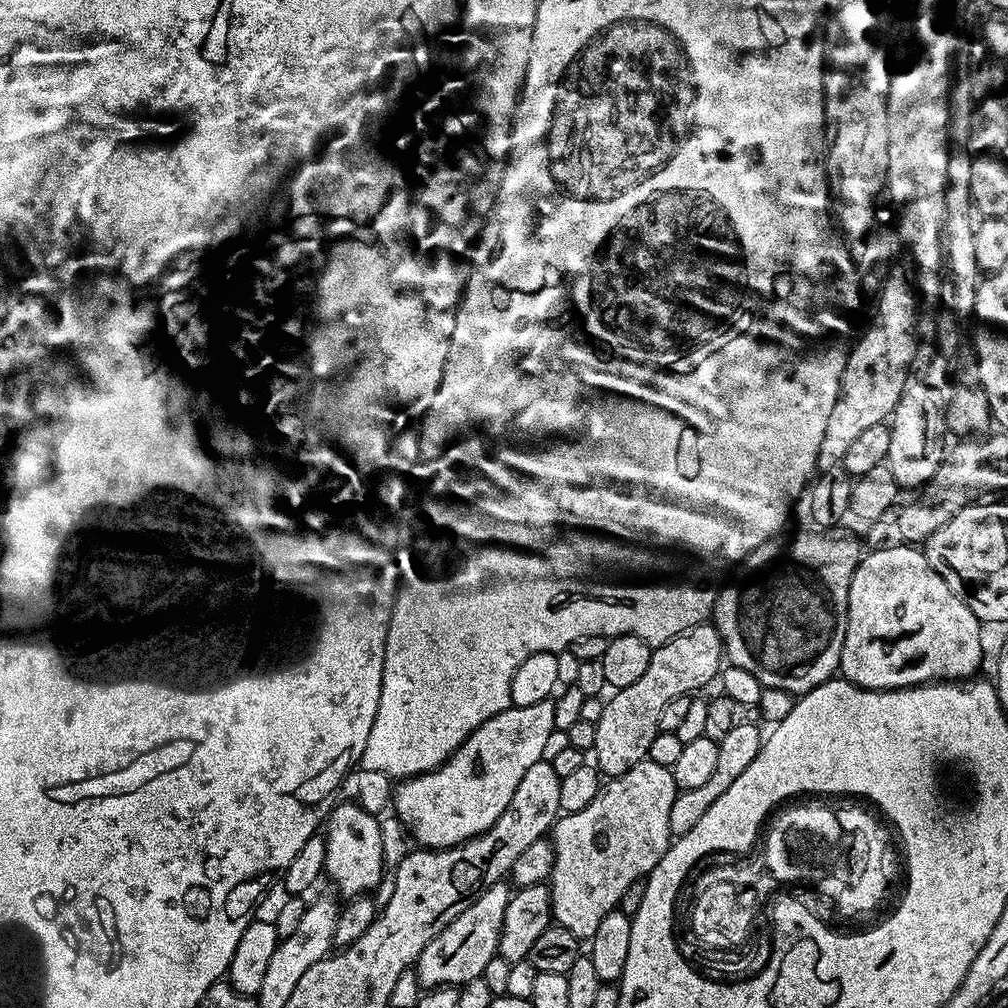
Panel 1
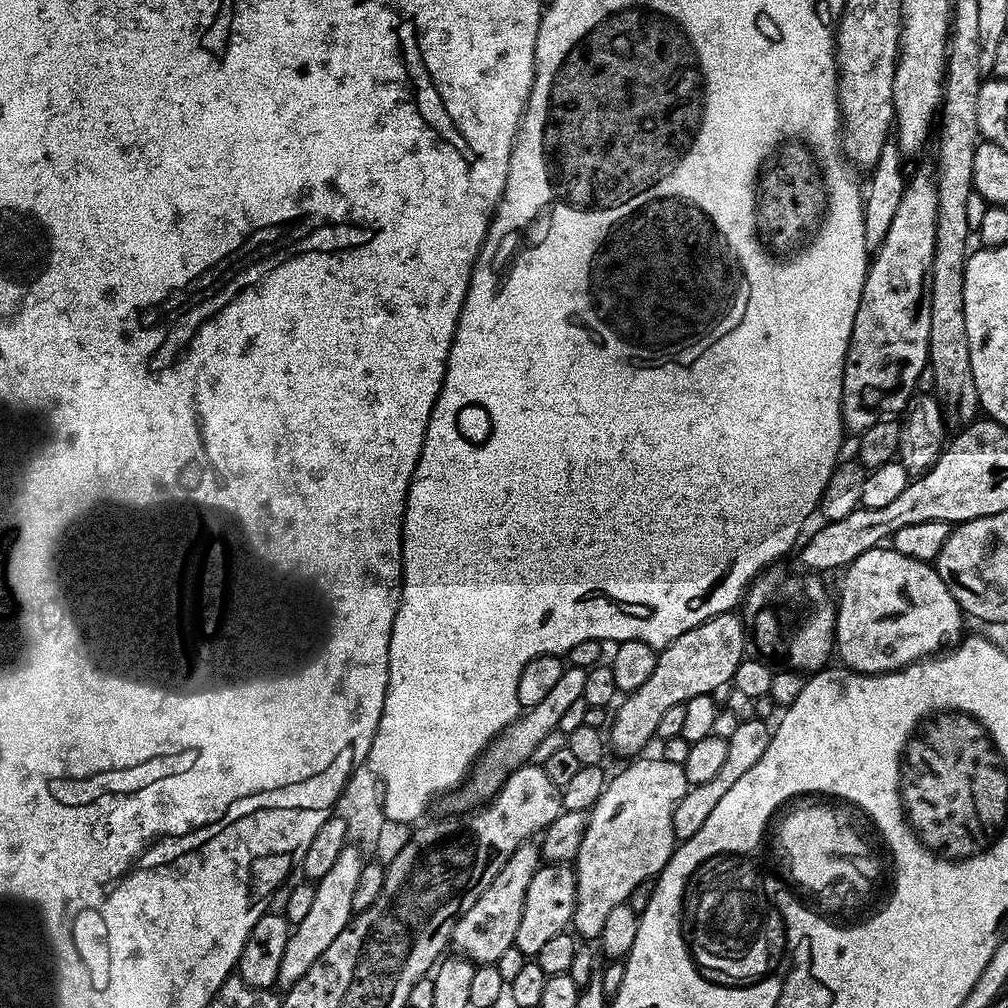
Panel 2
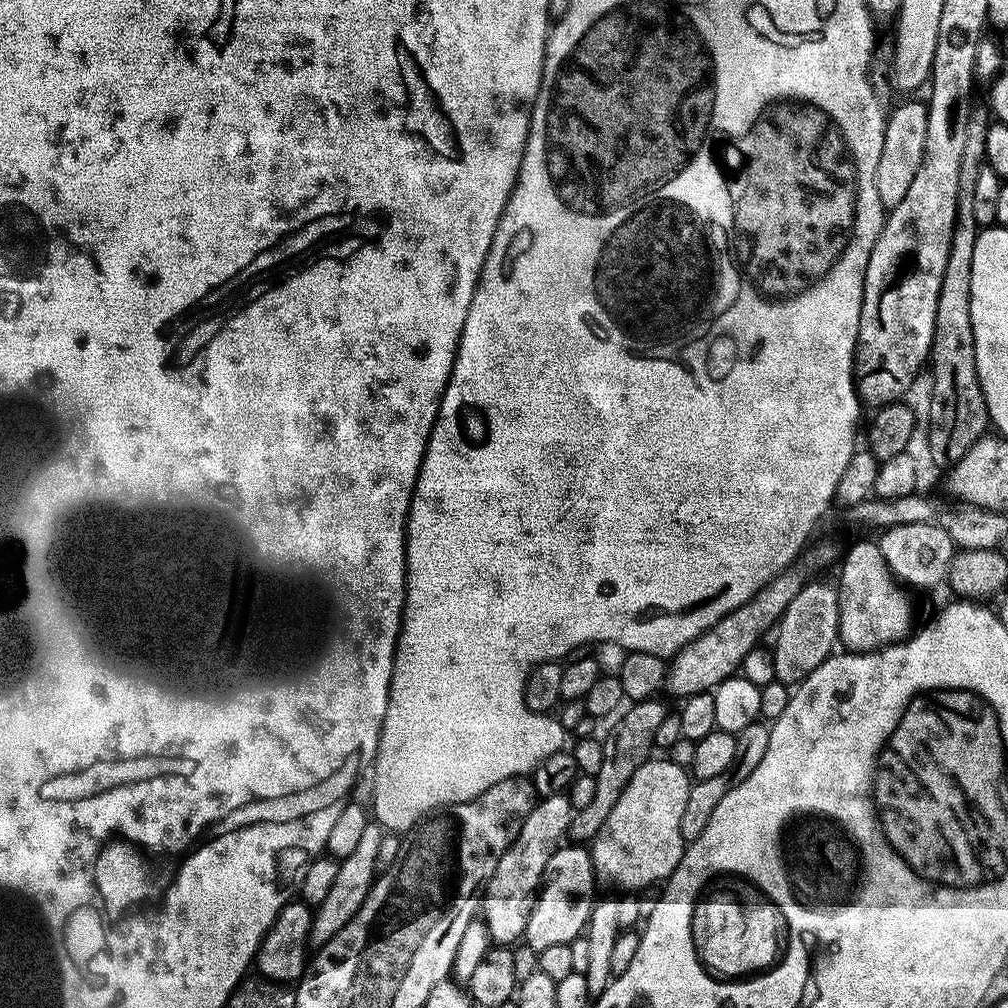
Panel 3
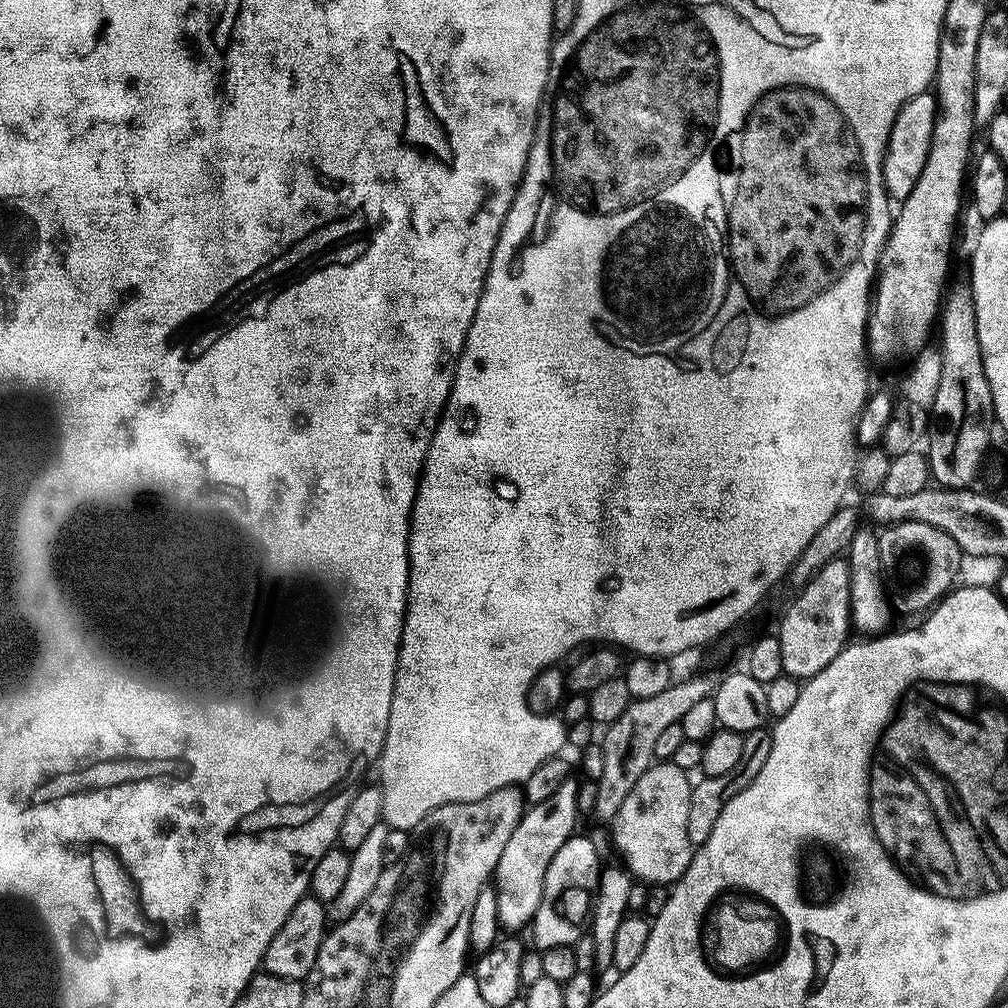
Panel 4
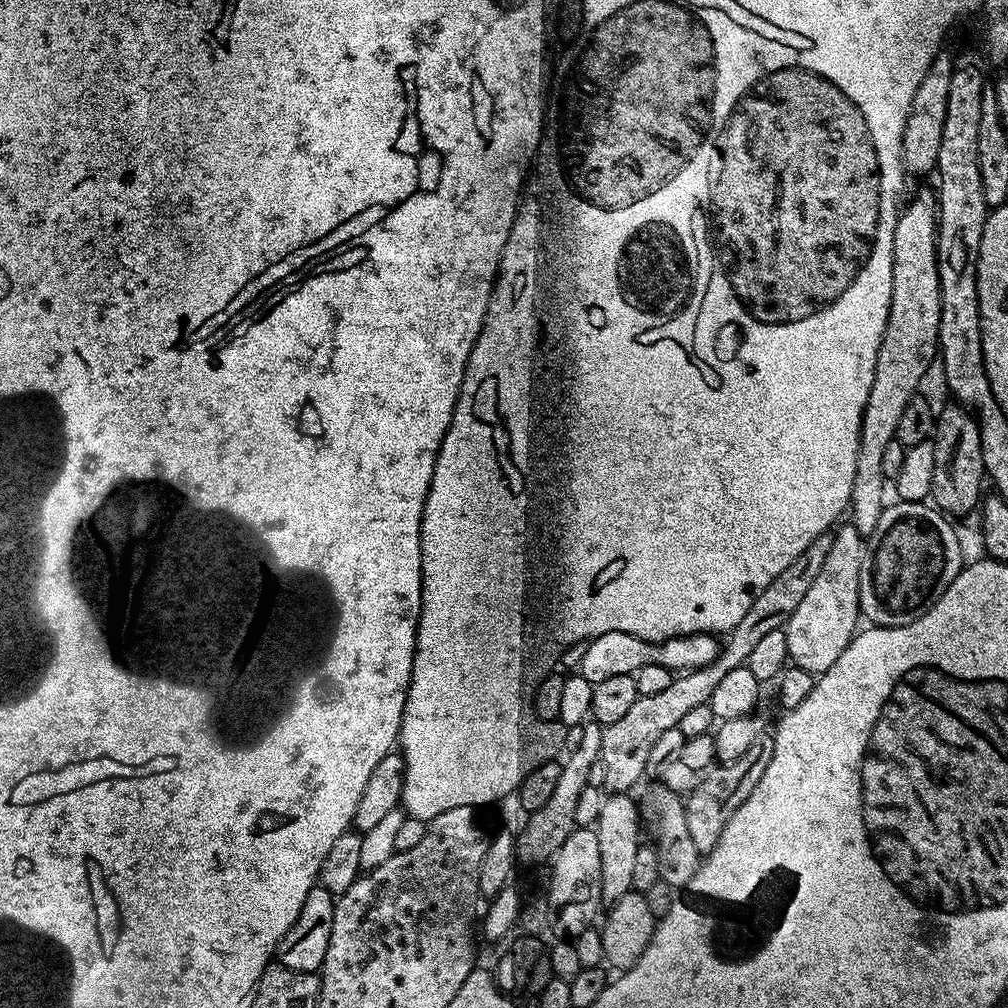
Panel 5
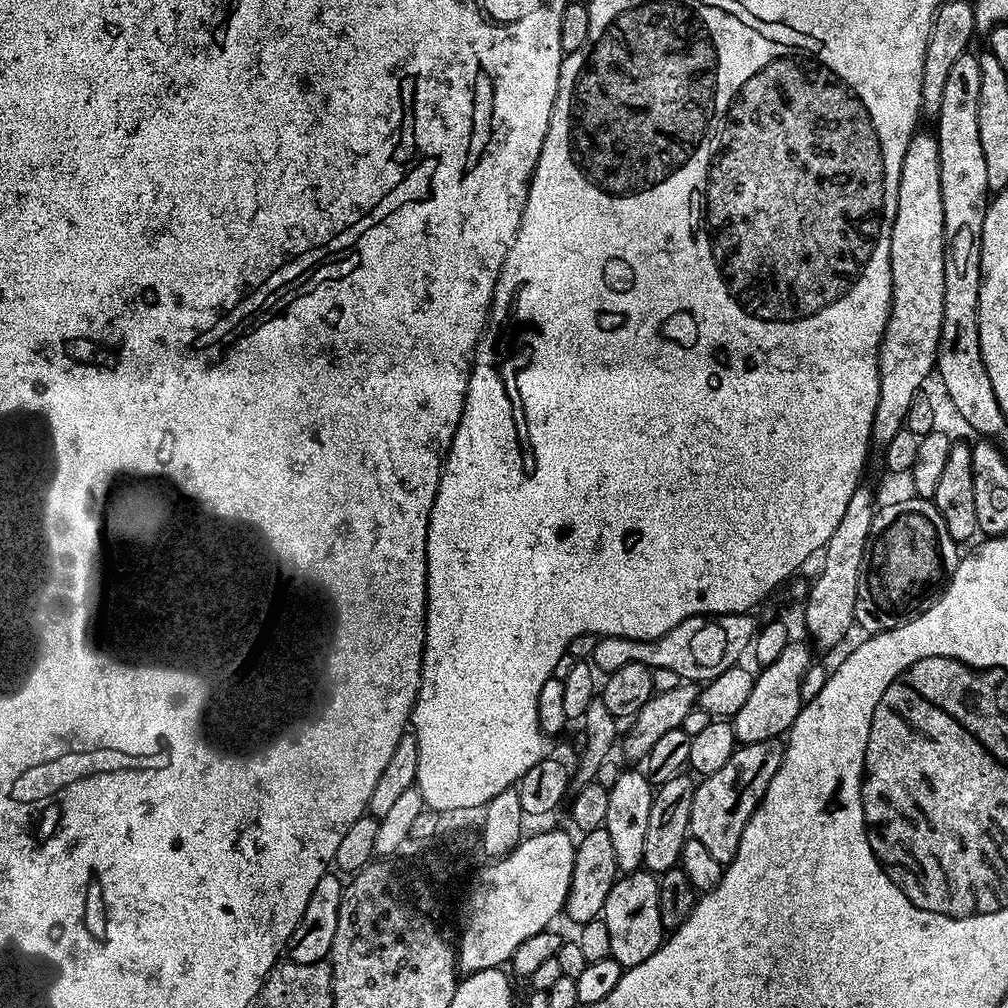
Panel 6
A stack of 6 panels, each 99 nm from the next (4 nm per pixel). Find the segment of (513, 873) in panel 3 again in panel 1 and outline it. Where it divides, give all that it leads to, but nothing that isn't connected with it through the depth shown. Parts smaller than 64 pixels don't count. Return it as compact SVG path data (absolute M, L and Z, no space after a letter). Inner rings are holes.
M507 883L490 886L471 906L462 910L462 914L458 914L458 918L454 918L454 922L450 922L450 926L446 926L446 930L442 930L442 934L434 938L434 942L430 942L422 950L414 965L416 980L421 989L459 986L483 977L486 962L498 955L502 918L509 895L510 888Z

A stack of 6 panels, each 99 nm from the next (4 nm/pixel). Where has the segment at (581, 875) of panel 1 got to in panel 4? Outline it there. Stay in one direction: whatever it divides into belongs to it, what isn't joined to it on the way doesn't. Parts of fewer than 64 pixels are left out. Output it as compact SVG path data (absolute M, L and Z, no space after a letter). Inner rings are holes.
M671 762L653 763L652 767L646 770L646 774L642 774L642 778L634 782L634 790L630 790L626 802L622 802L622 810L618 810L616 819L611 821L612 840L616 843L617 850L624 855L623 863L627 871L637 881L648 880L649 885L671 886L680 879L686 866L690 866L694 845L690 842L690 834L686 834L686 821L690 818L692 785L689 773L678 770L678 766L674 766Z

